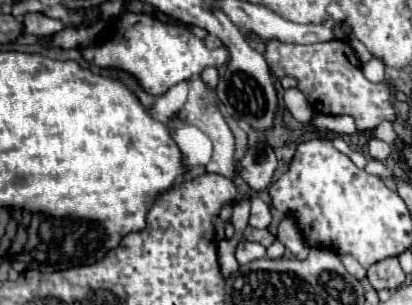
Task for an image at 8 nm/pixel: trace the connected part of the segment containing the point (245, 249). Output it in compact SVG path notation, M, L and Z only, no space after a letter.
M240 240L238 248L236 248L236 260L238 264L244 264L244 262L254 262L258 258L264 258L266 256L266 248L256 244L256 242L248 242L248 240Z

